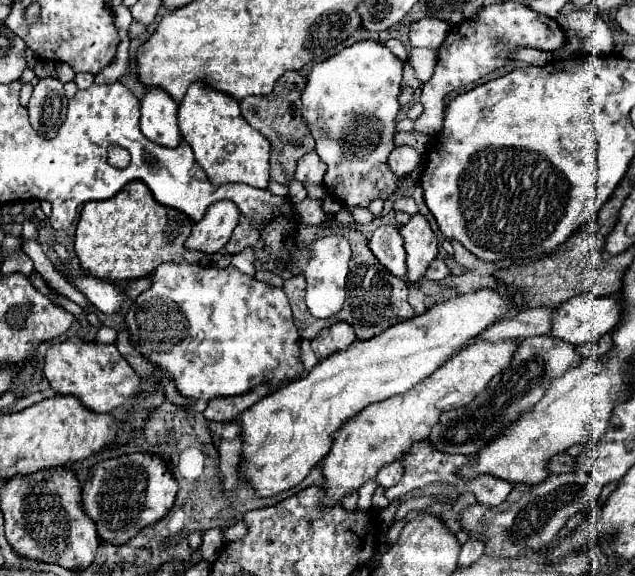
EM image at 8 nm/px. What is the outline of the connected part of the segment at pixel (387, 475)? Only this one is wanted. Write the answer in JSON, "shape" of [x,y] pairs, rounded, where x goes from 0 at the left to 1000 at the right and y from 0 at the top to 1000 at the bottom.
{"shape":[[[620,800],[620,804],[608,807],[608,811],[602,811],[602,818],[595,818],[595,825],[589,832],[602,845],[617,845],[617,842],[624,842],[630,835],[630,828],[633,828],[633,804]]]}

